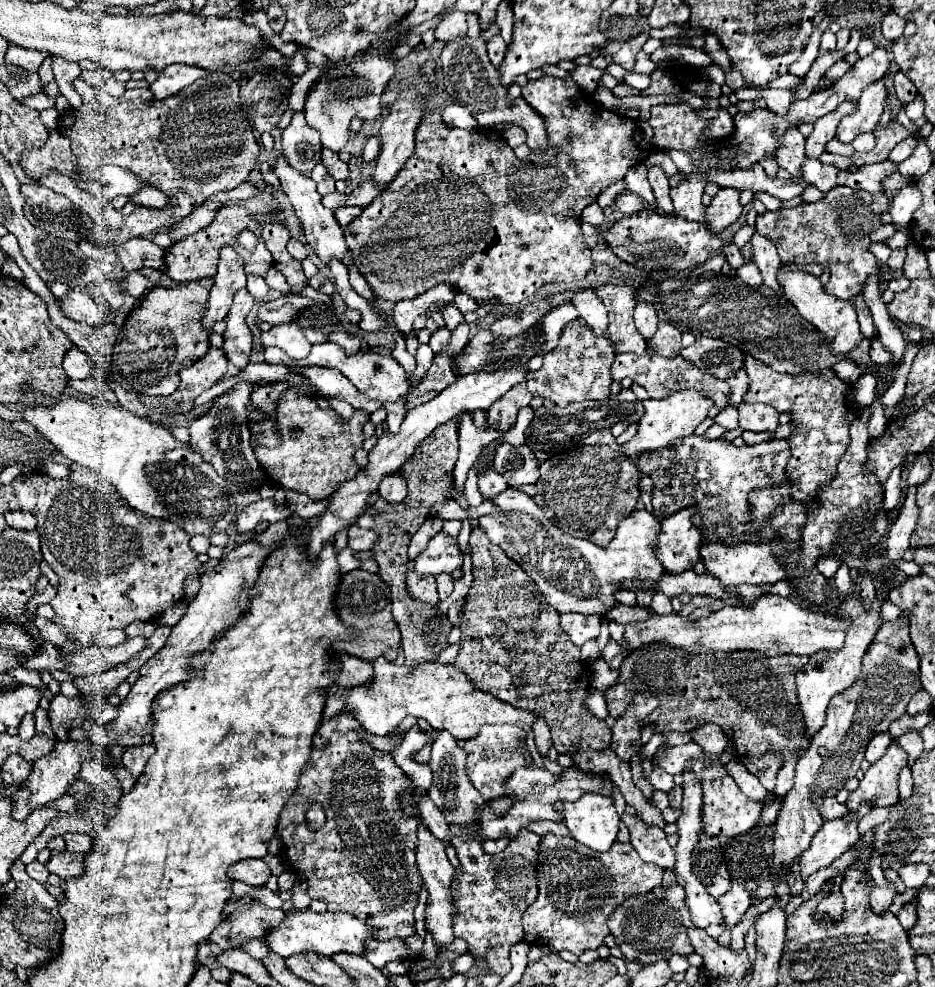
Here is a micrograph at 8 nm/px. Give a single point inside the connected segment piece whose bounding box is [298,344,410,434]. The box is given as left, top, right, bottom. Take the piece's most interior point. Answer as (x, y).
(380, 377)

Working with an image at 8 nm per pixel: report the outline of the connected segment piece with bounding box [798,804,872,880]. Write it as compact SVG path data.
M862 804L856 812L850 812L846 818L824 820L822 828L812 838L808 850L804 854L800 854L798 868L800 868L802 880L812 876L820 868L828 868L838 856L842 856L850 846L854 846L860 840L856 822L870 808L872 808L870 804Z

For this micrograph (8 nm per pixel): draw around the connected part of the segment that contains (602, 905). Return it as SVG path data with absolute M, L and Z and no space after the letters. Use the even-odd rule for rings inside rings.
M544 836L538 854L538 898L524 912L524 940L544 944L554 952L570 950L580 956L586 950L598 950L610 934L610 914L628 898L648 894L662 884L664 870L640 860L630 844L616 842L608 852L592 852L576 844L570 836Z

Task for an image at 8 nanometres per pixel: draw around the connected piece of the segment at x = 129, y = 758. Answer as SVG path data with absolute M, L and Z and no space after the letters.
M140 744L140 746L128 746L122 755L122 765L126 767L134 778L138 778L140 774L144 774L144 766L148 762L148 758L154 754L154 746L152 744Z

